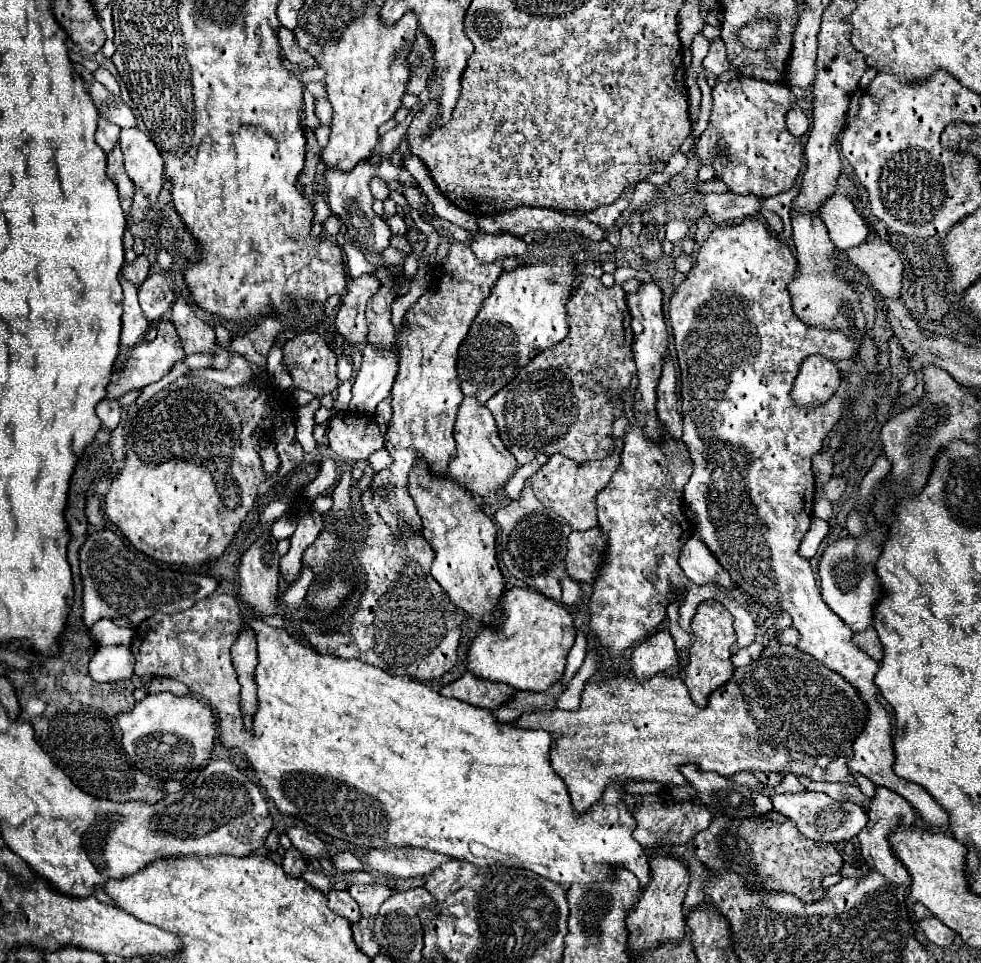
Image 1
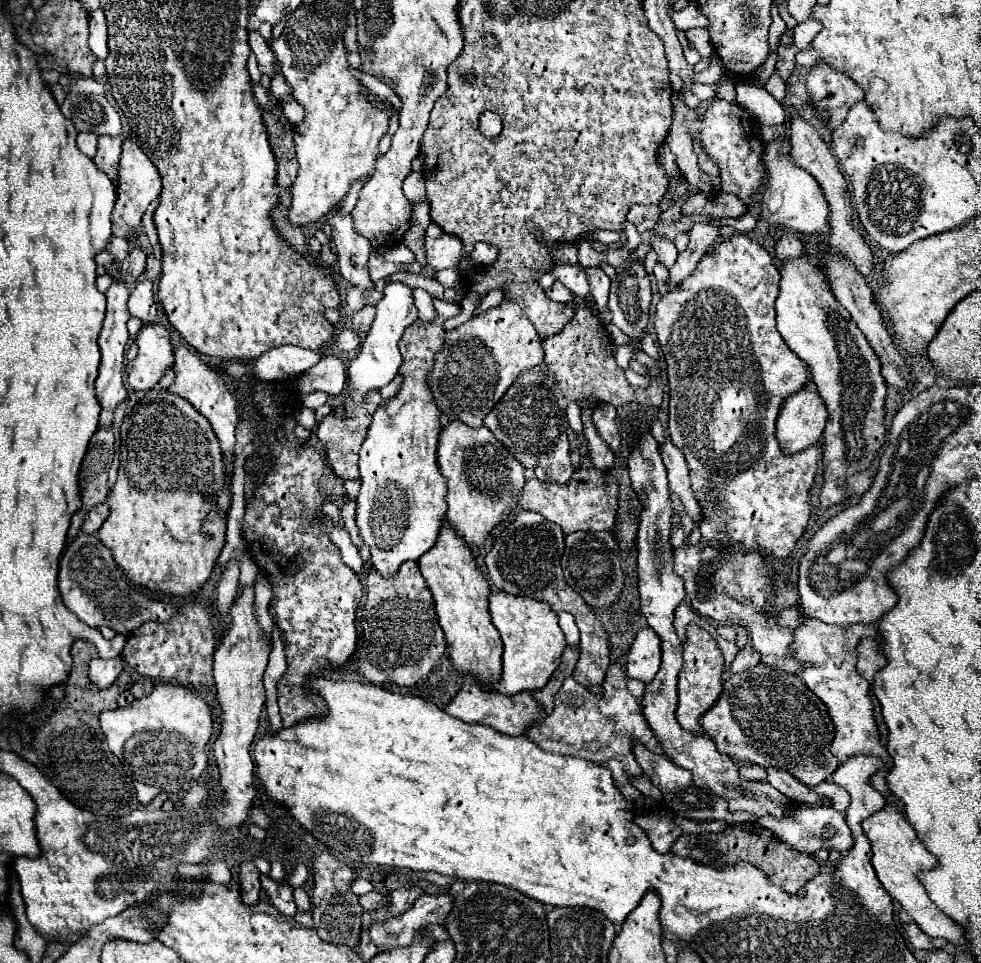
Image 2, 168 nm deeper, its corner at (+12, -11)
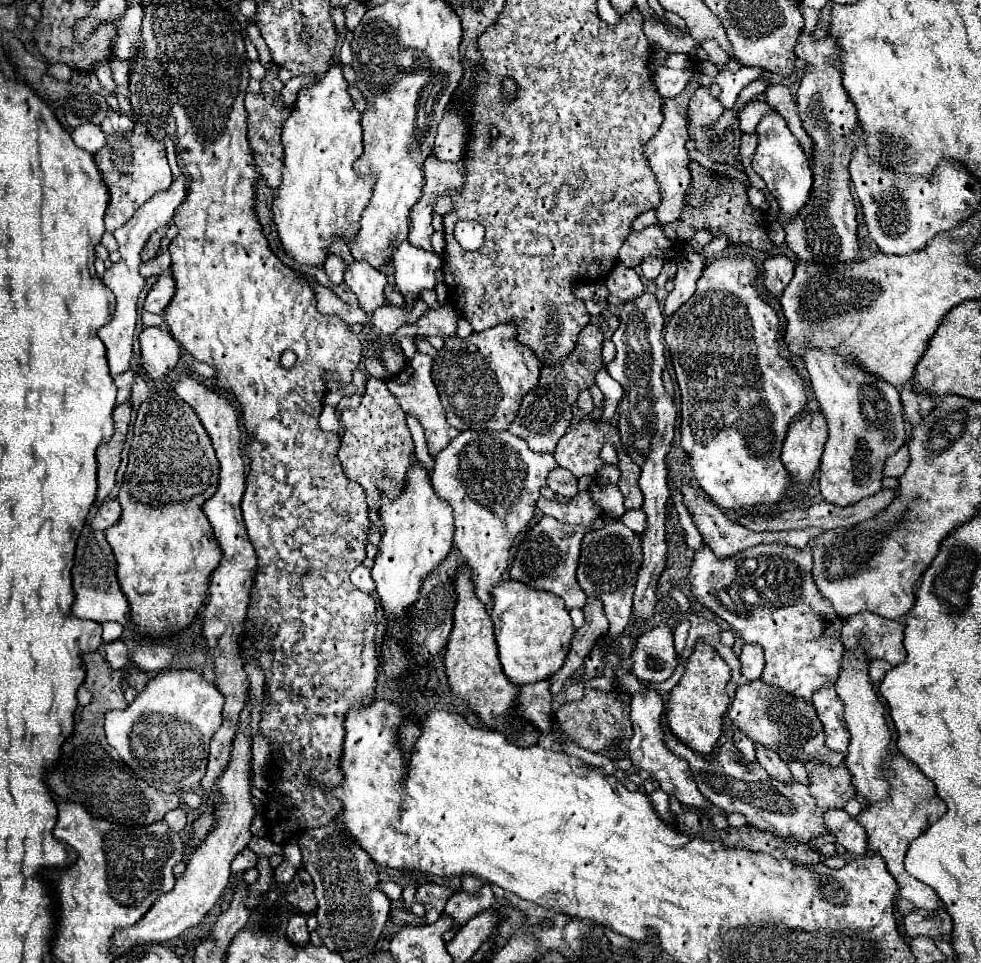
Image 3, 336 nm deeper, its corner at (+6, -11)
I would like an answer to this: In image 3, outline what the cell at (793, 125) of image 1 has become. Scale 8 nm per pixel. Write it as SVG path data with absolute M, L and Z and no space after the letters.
M750 133L750 135L742 135L742 141L740 141L740 161L744 165L744 171L752 183L752 187L756 189L764 189L766 183L764 181L756 181L756 173L752 171L752 157L756 153L756 147L758 147L758 135L756 133Z

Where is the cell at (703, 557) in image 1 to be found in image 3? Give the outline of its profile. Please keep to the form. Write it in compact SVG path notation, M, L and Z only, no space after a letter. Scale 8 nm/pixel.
M770 543L744 549L742 553L736 553L726 559L718 559L708 545L702 545L694 553L688 581L698 603L702 603L714 615L724 619L736 633L740 633L744 643L760 645L764 649L766 667L762 671L762 679L766 683L778 685L796 697L812 701L812 693L818 687L834 683L840 675L840 661L844 651L840 643L842 619L834 613L830 603L818 593L814 585L810 549L796 549L782 543Z

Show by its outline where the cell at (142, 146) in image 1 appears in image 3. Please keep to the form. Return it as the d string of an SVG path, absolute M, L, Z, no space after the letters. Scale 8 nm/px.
M114 133L106 139L106 145L94 157L110 191L110 203L104 217L108 231L122 227L150 197L154 197L160 191L166 191L172 185L172 173L164 145L146 135Z

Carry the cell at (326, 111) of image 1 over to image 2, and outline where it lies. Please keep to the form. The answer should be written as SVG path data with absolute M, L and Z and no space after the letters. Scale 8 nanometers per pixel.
M292 99L282 101L282 113L284 113L284 117L292 125L300 125L300 121L302 121L302 109L300 109L300 105L296 105L296 101L292 101Z

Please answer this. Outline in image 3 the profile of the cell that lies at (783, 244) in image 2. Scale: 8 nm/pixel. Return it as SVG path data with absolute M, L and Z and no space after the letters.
M778 253L774 257L768 257L764 261L764 273L762 273L762 283L772 295L780 295L790 279L794 277L794 259L788 257L786 253Z

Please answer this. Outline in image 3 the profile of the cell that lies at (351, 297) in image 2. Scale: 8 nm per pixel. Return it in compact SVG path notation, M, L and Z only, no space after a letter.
M386 285L384 293L386 293L386 305L398 305L398 307L404 305L404 297L402 297L402 293L396 287Z

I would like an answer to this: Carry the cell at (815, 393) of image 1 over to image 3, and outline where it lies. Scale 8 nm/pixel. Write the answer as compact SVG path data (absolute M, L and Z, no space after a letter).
M822 411L800 415L790 427L782 447L782 463L796 479L796 487L804 493L814 471L820 465L820 455L828 439L828 425Z

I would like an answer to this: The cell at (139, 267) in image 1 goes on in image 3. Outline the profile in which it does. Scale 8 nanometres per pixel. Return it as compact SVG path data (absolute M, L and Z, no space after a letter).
M162 227L162 229L158 229L158 231L154 231L154 233L150 235L150 239L146 241L146 245L144 245L142 253L140 253L142 261L150 261L150 257L156 257L156 251L158 251L158 247L160 247L160 241L162 241L162 237L164 237L164 231L166 231L166 227Z

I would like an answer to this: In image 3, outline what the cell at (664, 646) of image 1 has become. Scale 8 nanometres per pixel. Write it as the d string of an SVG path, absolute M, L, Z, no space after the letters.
M660 625L642 633L628 657L630 673L648 683L666 681L678 665L672 635L674 633L668 625Z

